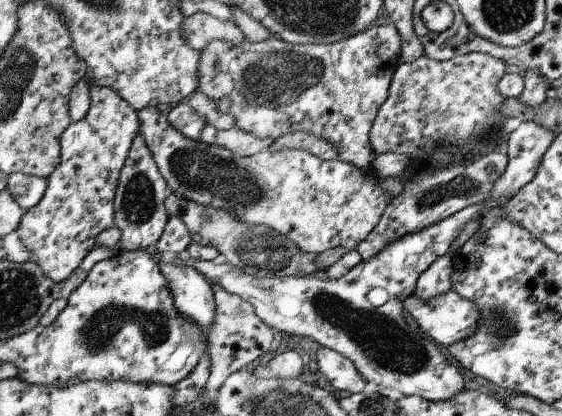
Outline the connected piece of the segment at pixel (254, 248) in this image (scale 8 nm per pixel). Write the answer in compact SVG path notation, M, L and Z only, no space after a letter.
M170 192L165 197L164 206L170 217L177 217L184 222L189 231L191 243L217 248L217 252L225 256L226 262L248 276L262 280L264 278L281 279L284 276L304 277L323 274L323 269L318 267L318 254L303 252L297 244L293 243L293 240L266 224L246 224L224 209L214 209L211 205L197 204L174 192Z

